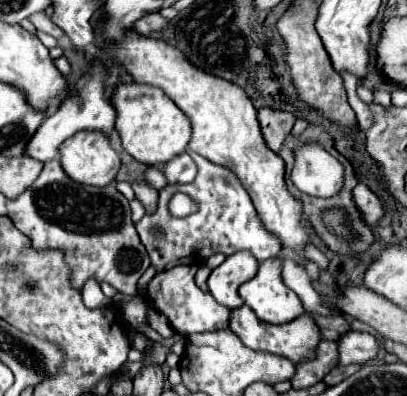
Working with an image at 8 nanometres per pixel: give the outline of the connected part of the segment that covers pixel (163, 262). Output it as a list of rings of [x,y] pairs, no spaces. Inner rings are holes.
[[[188,149],[188,153],[192,155],[192,159],[198,165],[198,177],[190,185],[164,187],[160,191],[158,209],[150,215],[144,215],[136,223],[136,231],[152,259],[152,267],[156,267],[156,271],[168,271],[176,265],[202,265],[214,253],[232,255],[238,251],[250,251],[260,263],[280,255],[282,245],[278,243],[278,239],[274,235],[268,235],[268,231],[264,229],[262,221],[256,215],[252,199],[246,193],[246,189],[242,187],[242,183],[238,181],[238,177],[232,171],[228,171],[226,167],[220,167],[204,157],[198,157],[190,149]],[[176,191],[190,195],[200,207],[198,213],[180,217],[180,219],[172,217],[168,213],[168,201]],[[152,227],[160,227],[164,231],[164,237],[162,239],[154,237],[150,233]]]

